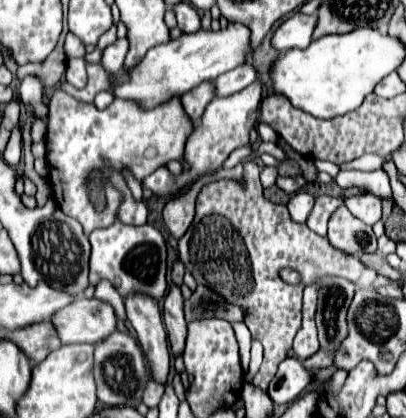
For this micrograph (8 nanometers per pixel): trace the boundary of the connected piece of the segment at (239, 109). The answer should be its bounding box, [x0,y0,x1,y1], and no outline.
[143,80,265,196]

